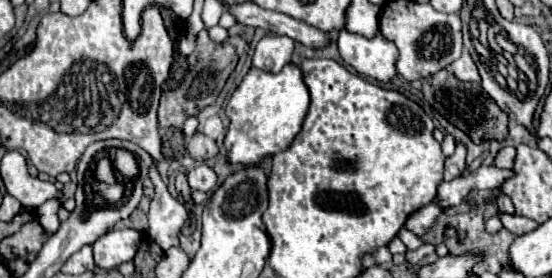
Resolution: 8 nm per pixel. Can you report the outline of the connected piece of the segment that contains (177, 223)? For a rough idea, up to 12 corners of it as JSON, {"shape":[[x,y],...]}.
{"shape":[[158,170],[147,213],[148,236],[164,250],[178,246],[188,220],[183,203],[172,198]]}

